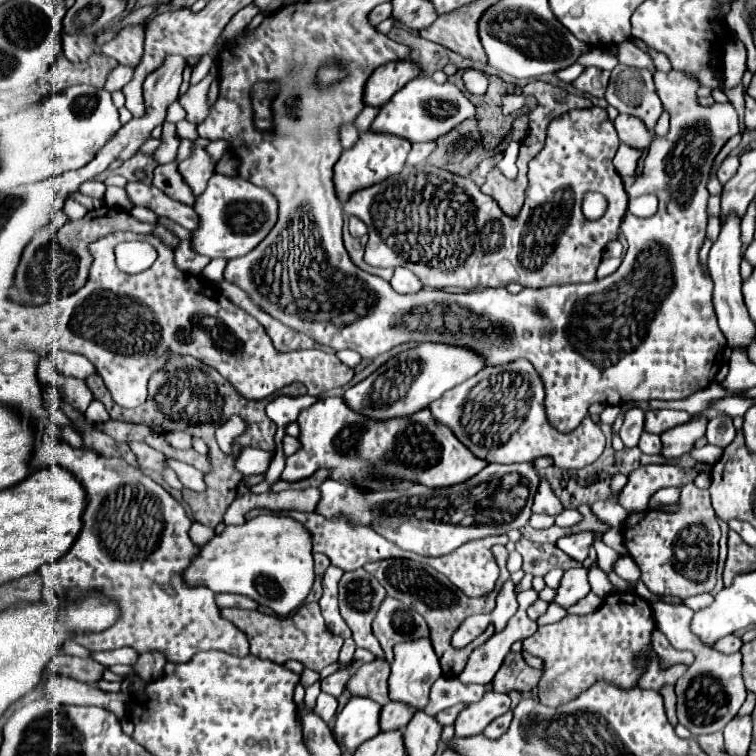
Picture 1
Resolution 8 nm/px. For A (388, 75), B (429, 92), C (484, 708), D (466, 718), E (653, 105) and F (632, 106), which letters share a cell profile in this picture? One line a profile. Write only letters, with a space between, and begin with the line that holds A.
A
B
C D
E F

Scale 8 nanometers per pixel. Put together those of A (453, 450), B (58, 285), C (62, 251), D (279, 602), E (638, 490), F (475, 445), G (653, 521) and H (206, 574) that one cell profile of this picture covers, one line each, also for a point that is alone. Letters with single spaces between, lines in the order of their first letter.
A
B C
D H
E
F
G

